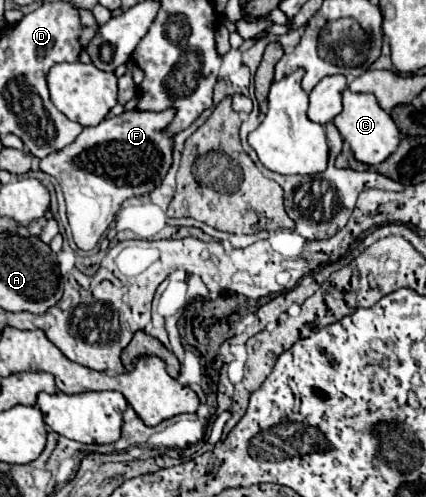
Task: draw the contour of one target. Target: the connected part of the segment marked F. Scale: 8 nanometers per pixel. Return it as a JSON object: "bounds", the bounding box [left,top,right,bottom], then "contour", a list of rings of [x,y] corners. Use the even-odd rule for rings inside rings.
{"bounds":[39,109,173,251],"contour":[[[133,109],[119,117],[105,119],[95,127],[83,127],[67,149],[39,159],[41,171],[53,175],[63,187],[69,227],[81,251],[97,247],[125,199],[151,193],[163,181],[171,167],[171,137],[163,135],[163,129],[173,117],[173,109],[161,113]]]}

